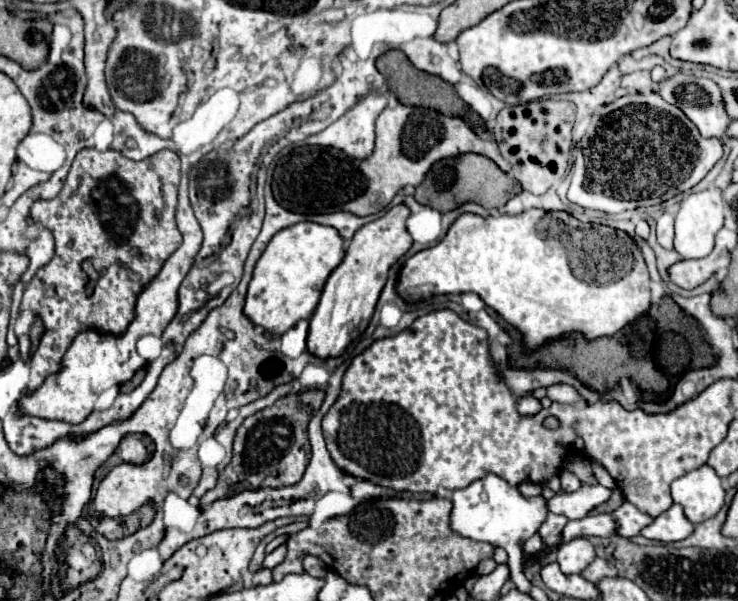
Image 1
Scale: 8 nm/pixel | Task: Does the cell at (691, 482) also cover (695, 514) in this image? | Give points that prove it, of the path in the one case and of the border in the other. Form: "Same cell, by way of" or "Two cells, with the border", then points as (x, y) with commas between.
Same cell, by way of (697, 512)

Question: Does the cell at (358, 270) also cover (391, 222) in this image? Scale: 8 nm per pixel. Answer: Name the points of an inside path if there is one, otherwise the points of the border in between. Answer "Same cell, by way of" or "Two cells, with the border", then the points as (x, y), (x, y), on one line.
Same cell, by way of (391, 235)

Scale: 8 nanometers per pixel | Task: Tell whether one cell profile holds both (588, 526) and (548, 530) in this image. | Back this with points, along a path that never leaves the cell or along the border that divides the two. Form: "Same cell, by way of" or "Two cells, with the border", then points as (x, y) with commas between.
Two cells, with the border (559, 544), (562, 529), (566, 526), (566, 523), (569, 520)

